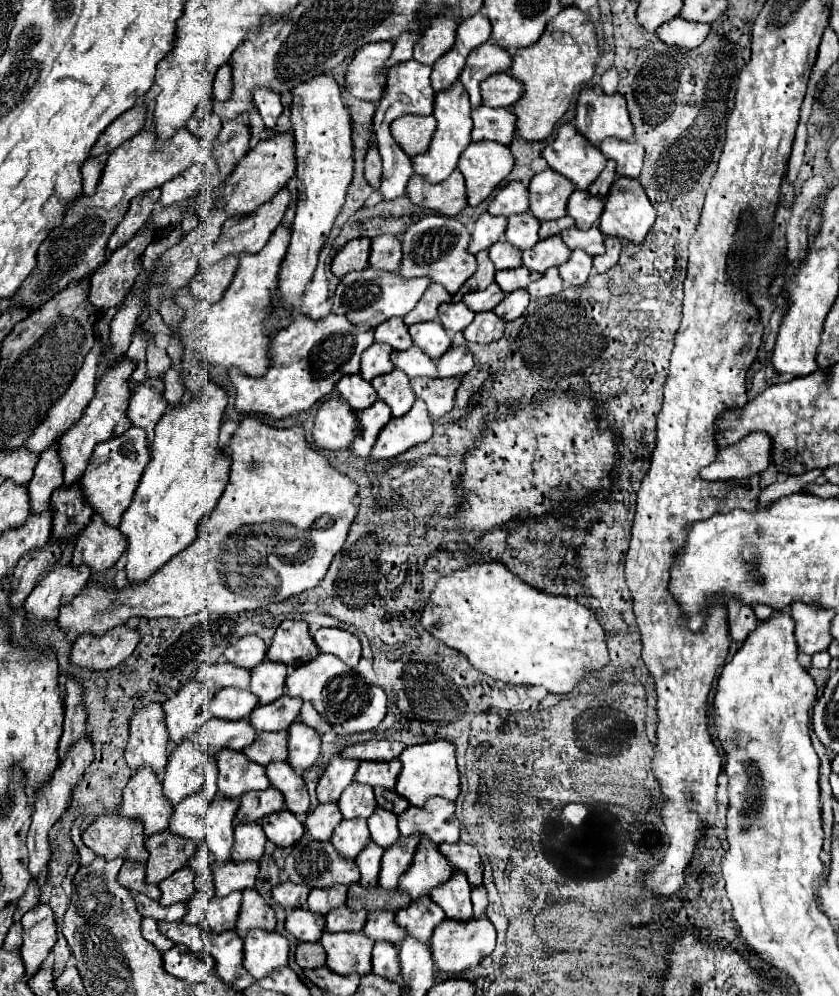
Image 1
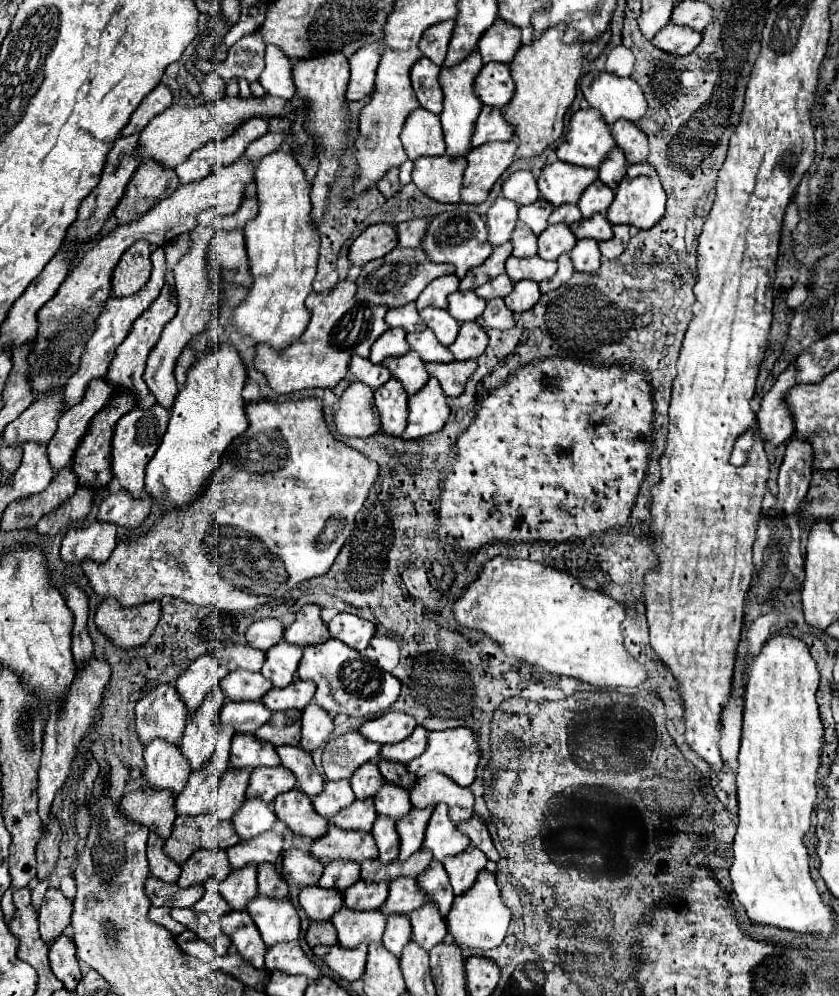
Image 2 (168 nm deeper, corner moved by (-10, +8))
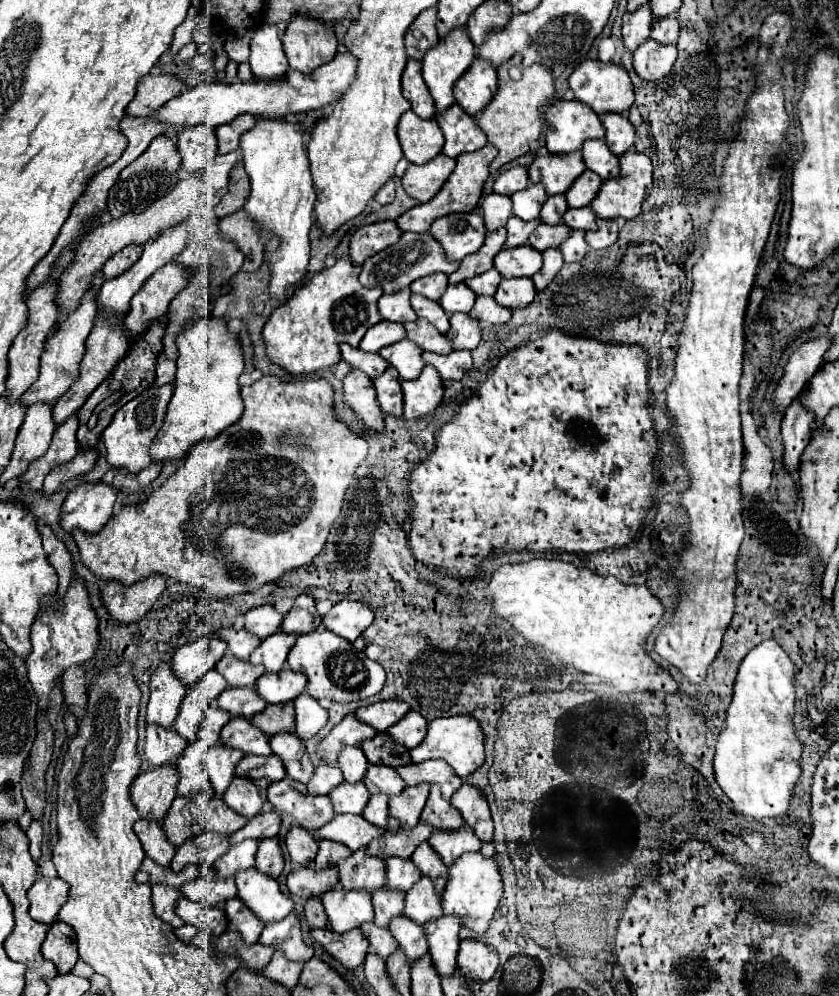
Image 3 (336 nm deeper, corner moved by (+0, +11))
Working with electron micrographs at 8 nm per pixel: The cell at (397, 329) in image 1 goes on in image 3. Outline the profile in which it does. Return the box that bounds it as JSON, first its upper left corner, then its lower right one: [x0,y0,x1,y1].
[379,290,417,322]

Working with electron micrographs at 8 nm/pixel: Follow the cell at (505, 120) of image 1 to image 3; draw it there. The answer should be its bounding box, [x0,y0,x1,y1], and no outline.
[437,104,487,158]

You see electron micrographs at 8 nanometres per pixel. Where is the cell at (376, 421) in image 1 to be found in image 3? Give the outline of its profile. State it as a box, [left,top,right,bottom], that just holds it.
[373,366,401,418]

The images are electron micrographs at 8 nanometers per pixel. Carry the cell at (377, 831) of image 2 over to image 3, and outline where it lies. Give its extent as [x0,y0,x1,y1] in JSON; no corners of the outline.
[363,798,397,832]

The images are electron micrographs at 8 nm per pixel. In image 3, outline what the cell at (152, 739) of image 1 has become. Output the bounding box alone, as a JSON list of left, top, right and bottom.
[147,664,187,728]

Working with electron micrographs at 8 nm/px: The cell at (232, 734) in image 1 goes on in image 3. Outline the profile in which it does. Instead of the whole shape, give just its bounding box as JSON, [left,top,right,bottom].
[217,688,267,718]

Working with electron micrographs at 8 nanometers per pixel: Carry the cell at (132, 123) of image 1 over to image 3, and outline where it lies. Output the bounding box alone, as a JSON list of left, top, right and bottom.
[127,74,183,118]

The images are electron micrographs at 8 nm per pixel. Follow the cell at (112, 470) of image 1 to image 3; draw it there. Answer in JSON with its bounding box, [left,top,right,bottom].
[103,384,173,474]

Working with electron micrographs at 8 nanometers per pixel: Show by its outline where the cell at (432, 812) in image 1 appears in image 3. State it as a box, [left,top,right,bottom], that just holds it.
[397,760,463,800]

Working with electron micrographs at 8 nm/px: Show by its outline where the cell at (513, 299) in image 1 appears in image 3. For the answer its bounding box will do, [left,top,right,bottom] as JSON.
[495,278,535,308]

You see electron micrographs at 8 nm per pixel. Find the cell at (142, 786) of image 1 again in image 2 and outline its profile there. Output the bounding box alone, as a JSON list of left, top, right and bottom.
[143,739,191,795]

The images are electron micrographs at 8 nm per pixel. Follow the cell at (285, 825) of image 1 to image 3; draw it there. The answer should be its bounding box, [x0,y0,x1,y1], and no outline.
[267,778,333,832]

